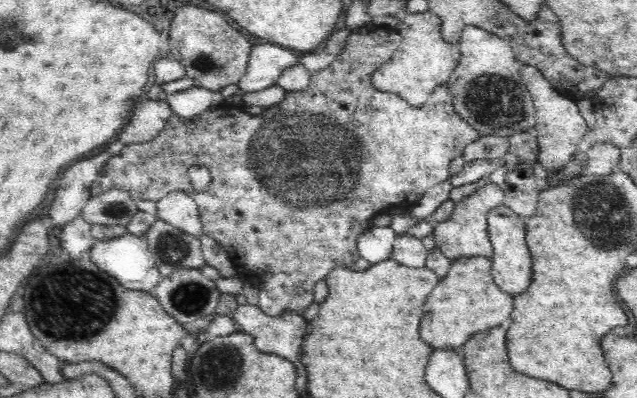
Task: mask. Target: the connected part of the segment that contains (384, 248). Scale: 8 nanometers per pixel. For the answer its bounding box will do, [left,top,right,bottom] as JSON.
[358,222,397,264]

